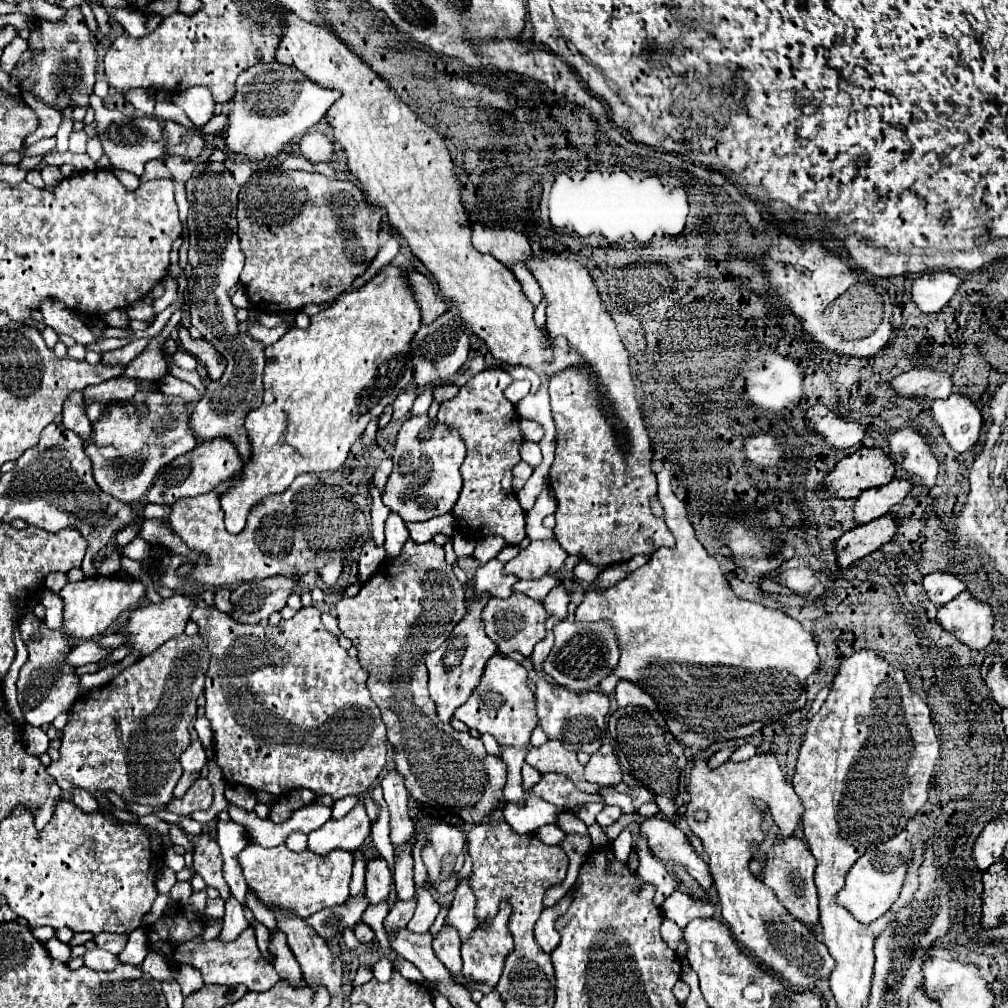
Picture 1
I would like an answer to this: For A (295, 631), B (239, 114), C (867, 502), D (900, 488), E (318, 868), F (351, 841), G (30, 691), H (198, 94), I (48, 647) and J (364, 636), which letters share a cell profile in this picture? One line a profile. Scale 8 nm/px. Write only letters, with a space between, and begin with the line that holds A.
A
B
C D
E
F
G I
H
J

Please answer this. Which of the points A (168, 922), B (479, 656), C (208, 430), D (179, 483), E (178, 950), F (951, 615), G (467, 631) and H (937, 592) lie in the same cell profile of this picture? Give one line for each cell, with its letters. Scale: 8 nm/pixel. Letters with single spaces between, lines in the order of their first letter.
A E
B G
C
D
F
H

